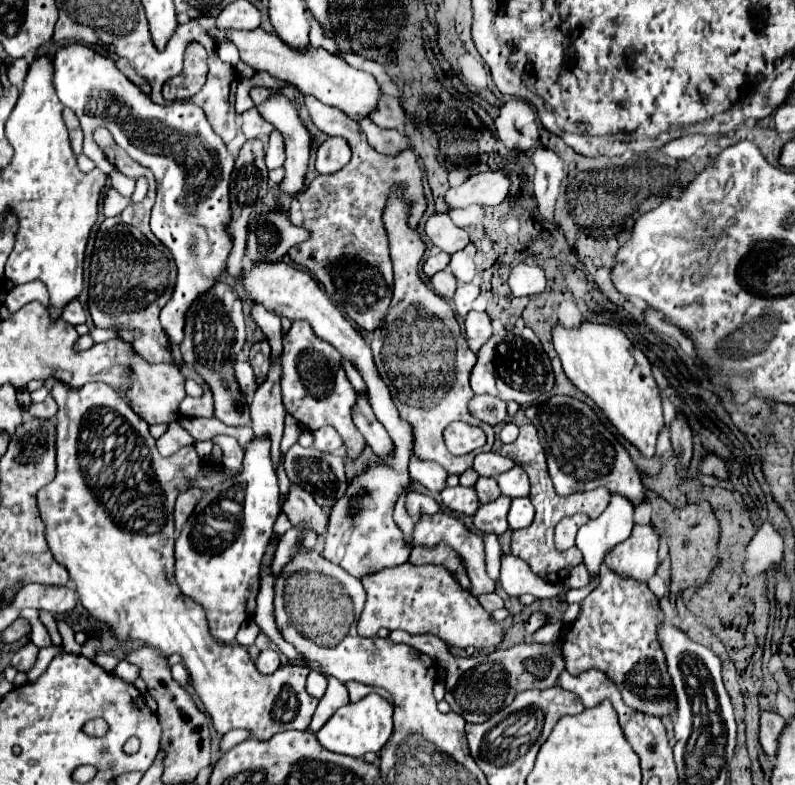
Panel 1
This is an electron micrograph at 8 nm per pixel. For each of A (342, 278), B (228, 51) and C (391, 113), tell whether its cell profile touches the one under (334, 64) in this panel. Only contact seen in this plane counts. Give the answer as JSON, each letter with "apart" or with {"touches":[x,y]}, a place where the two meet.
{"A":{"touches":[331,105]},"B":{"touches":[233,44]},"C":{"touches":[376,106]}}

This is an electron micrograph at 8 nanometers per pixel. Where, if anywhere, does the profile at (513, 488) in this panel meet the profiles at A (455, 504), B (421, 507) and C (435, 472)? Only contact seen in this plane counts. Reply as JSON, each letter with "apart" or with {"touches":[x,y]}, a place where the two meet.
{"A":"apart","B":"apart","C":"apart"}

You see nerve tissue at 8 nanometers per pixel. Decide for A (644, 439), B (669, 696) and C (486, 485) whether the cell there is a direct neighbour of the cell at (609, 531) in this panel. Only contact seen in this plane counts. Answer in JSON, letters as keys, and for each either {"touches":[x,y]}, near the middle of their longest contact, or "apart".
{"A":"apart","B":{"touches":[599,568]},"C":"apart"}

